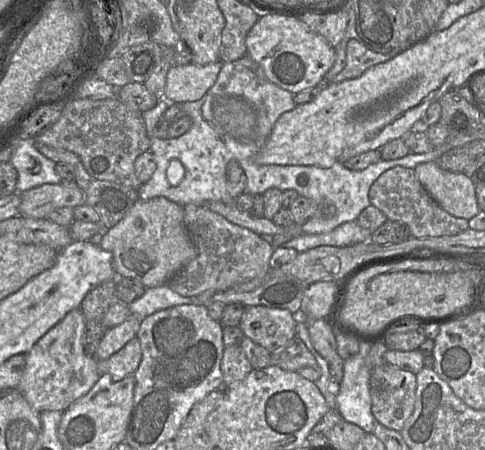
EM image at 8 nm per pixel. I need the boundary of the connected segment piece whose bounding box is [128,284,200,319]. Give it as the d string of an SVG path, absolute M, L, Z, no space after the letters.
M165 284L158 287L146 288L145 293L128 306L133 316L144 319L159 310L182 304L200 305L197 296L181 296Z

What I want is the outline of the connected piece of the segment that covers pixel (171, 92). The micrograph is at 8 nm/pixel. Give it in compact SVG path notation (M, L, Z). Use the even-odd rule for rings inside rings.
M221 61L206 65L191 62L172 66L166 76L165 97L175 103L200 100L214 85L221 67Z

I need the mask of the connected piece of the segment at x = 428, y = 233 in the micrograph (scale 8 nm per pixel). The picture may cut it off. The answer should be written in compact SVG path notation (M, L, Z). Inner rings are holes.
M396 166L383 172L370 187L369 199L388 220L406 224L414 238L452 236L469 228L467 219L450 215L432 199L412 168Z

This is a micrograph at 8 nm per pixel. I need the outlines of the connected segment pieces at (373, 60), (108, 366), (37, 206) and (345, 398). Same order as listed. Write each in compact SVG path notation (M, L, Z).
M351 39L347 45L346 64L343 70L335 76L331 83L339 83L344 80L357 78L368 68L386 62L400 52L402 51L379 53L373 49L368 49L357 40Z
M134 337L107 360L97 361L97 370L100 376L109 374L113 381L118 382L129 375L134 375L141 358L140 341Z
M62 181L59 184L44 184L21 193L19 216L33 219L47 219L57 208L82 205L84 192L75 181Z
M359 343L359 347L356 355L344 360L343 380L336 396L336 409L345 421L359 426L366 433L373 433L375 418L372 415L370 396L372 371L366 365L369 346Z

